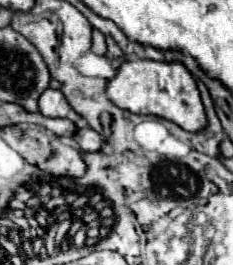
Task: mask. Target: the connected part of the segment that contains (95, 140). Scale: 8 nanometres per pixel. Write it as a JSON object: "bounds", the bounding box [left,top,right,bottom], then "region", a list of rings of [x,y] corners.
{"bounds":[74,126,102,152],"region":[[[76,126],[74,140],[82,152],[96,152],[102,146],[102,136],[88,126]]]}

